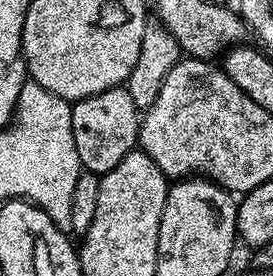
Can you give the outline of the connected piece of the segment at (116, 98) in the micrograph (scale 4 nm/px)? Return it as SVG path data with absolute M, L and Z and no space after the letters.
M114 86L97 96L82 98L72 105L71 115L73 116L73 140L77 143L79 165L86 173L105 175L113 168L117 168L117 164L125 160L128 152L136 149L141 111L133 104L133 96L129 96L129 92L123 86Z

